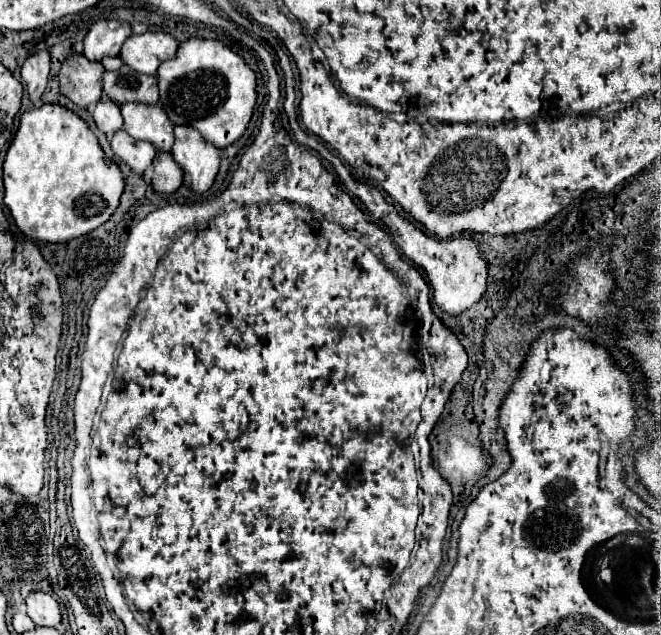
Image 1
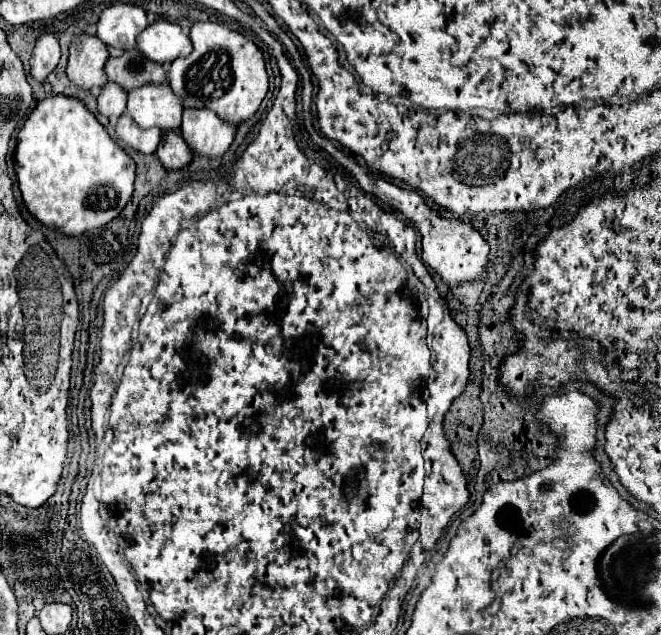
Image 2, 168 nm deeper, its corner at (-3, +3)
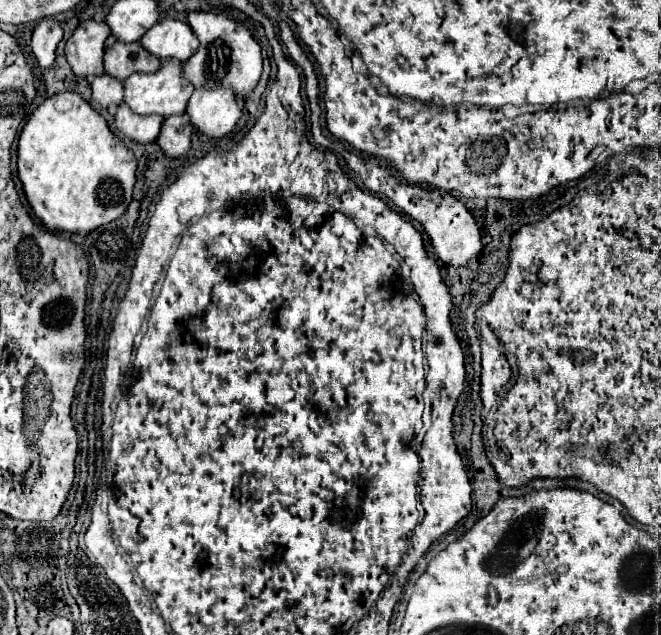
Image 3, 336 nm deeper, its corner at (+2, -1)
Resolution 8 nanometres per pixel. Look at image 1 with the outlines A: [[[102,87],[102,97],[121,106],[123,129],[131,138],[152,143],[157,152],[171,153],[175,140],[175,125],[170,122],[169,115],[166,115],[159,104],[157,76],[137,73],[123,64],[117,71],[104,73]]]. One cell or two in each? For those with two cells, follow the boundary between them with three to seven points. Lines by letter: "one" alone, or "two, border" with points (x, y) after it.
A: two, border (158, 104), (146, 105), (142, 102), (126, 102), (120, 105)

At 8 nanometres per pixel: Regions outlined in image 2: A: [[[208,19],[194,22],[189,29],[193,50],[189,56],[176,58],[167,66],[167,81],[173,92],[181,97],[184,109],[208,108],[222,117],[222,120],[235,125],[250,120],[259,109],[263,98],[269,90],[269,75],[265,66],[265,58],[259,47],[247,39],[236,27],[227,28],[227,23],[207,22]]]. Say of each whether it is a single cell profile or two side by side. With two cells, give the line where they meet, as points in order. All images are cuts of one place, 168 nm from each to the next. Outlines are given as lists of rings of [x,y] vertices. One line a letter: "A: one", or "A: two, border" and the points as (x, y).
A: one

